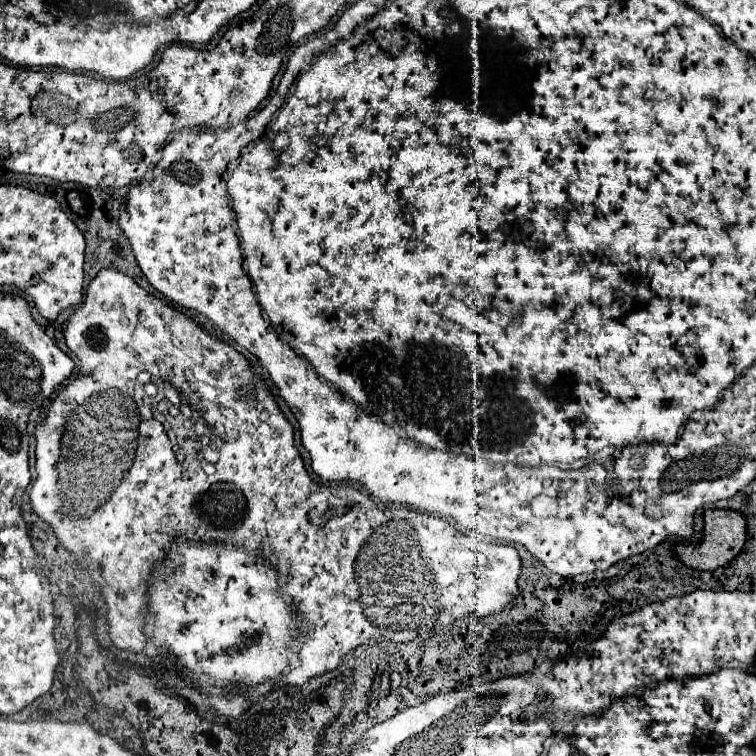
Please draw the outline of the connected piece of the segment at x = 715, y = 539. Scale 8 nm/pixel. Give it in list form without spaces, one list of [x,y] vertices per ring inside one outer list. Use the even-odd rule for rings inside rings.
[[[707,509],[705,517],[703,517],[705,525],[703,525],[703,539],[699,543],[677,543],[673,545],[673,555],[687,567],[691,569],[703,569],[703,571],[713,571],[717,567],[727,565],[731,559],[735,559],[743,545],[745,545],[745,535],[747,535],[747,527],[745,527],[745,517],[737,511],[719,511],[719,509]]]

